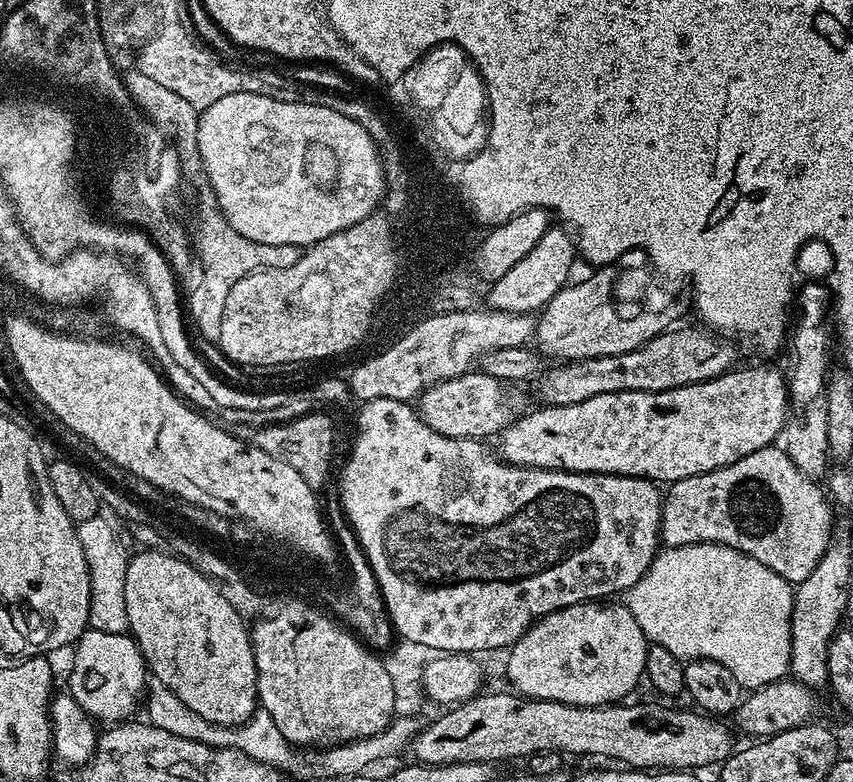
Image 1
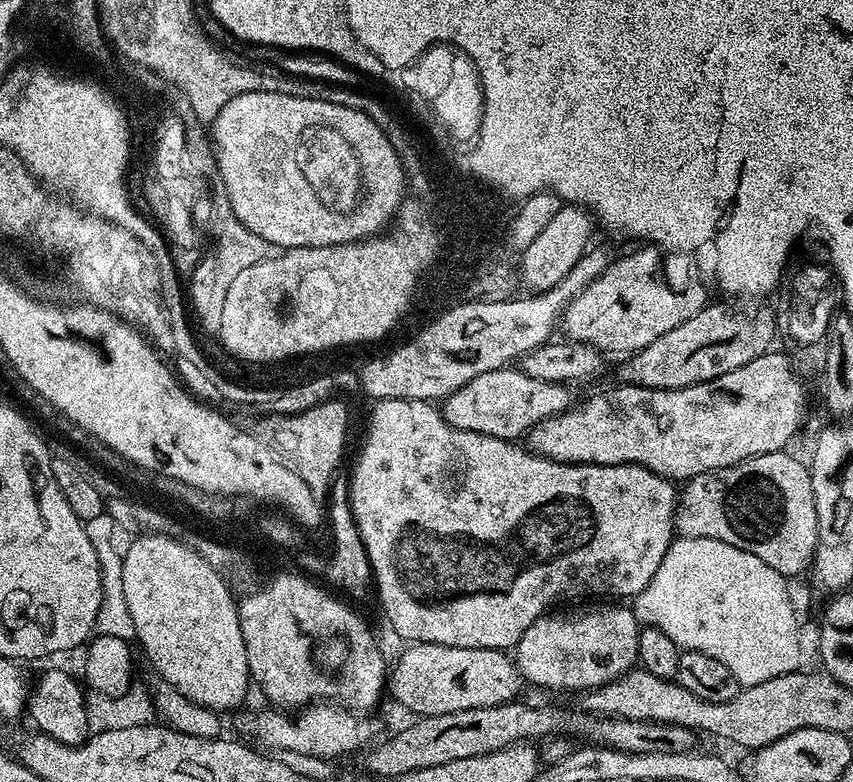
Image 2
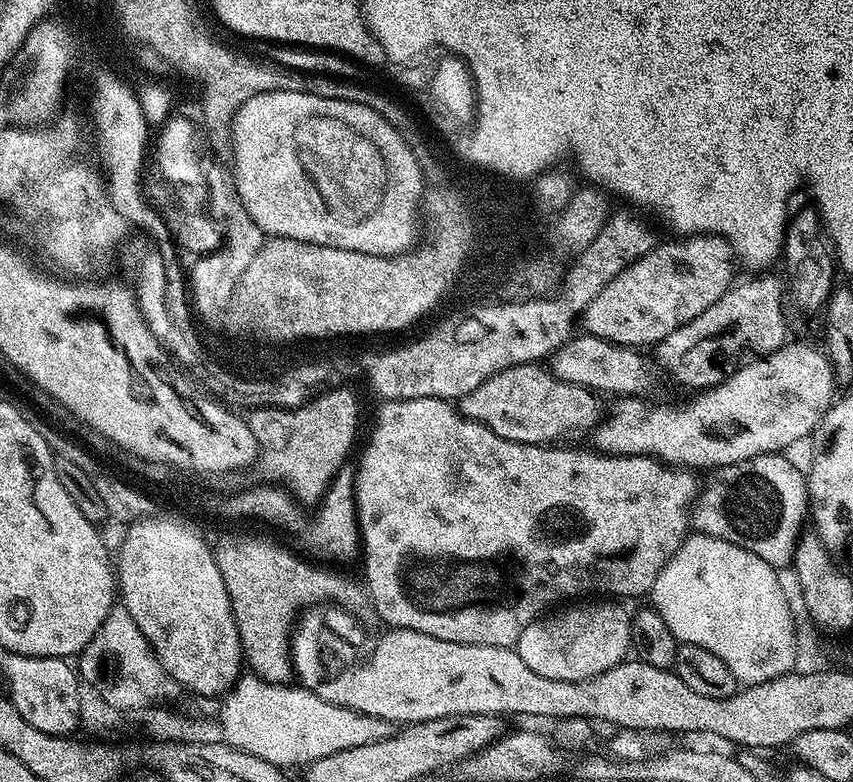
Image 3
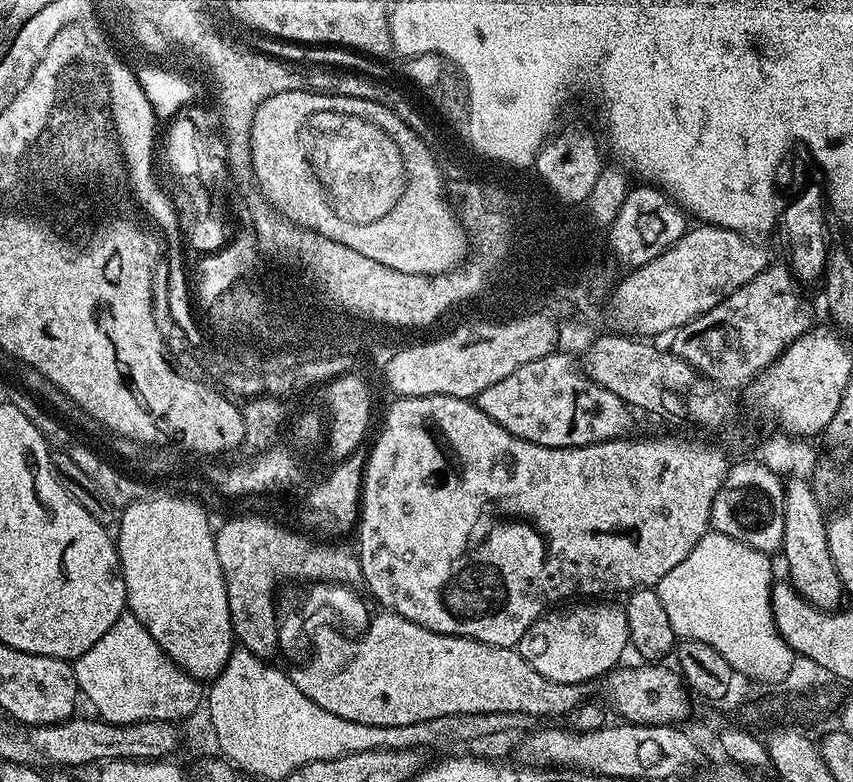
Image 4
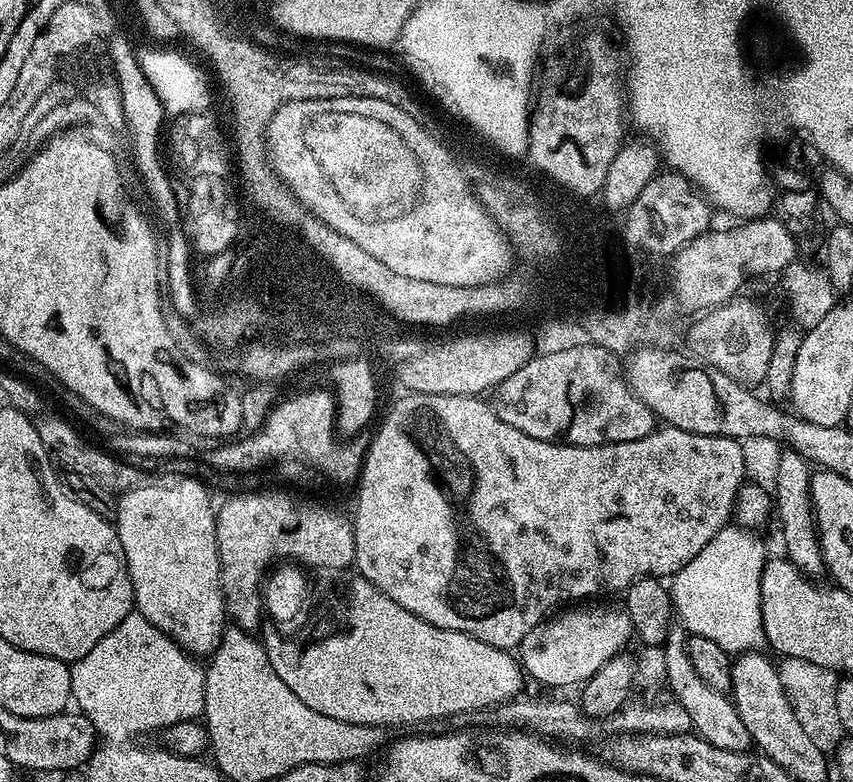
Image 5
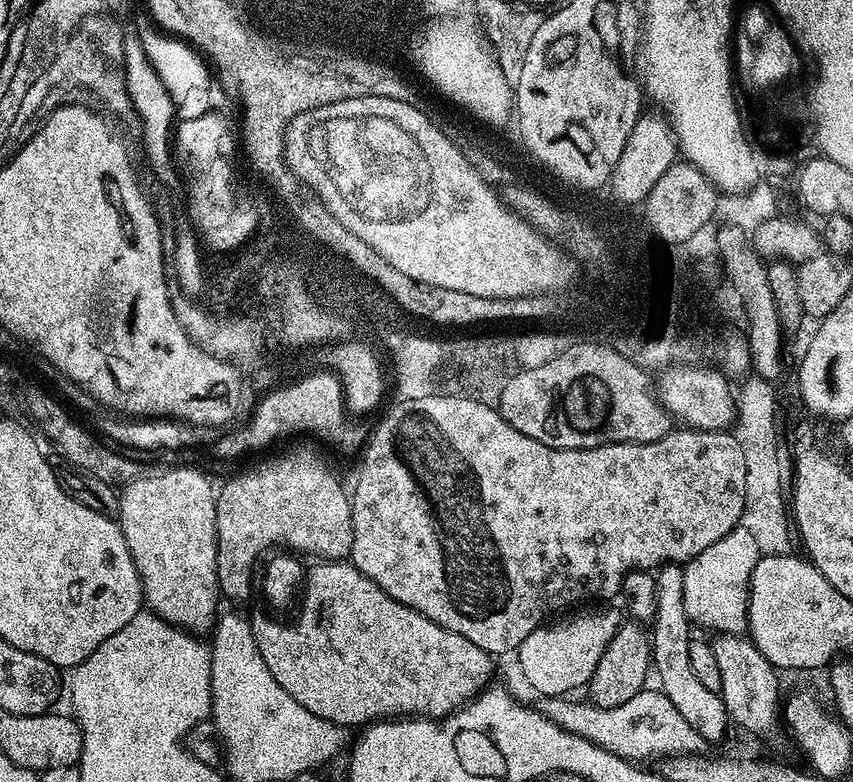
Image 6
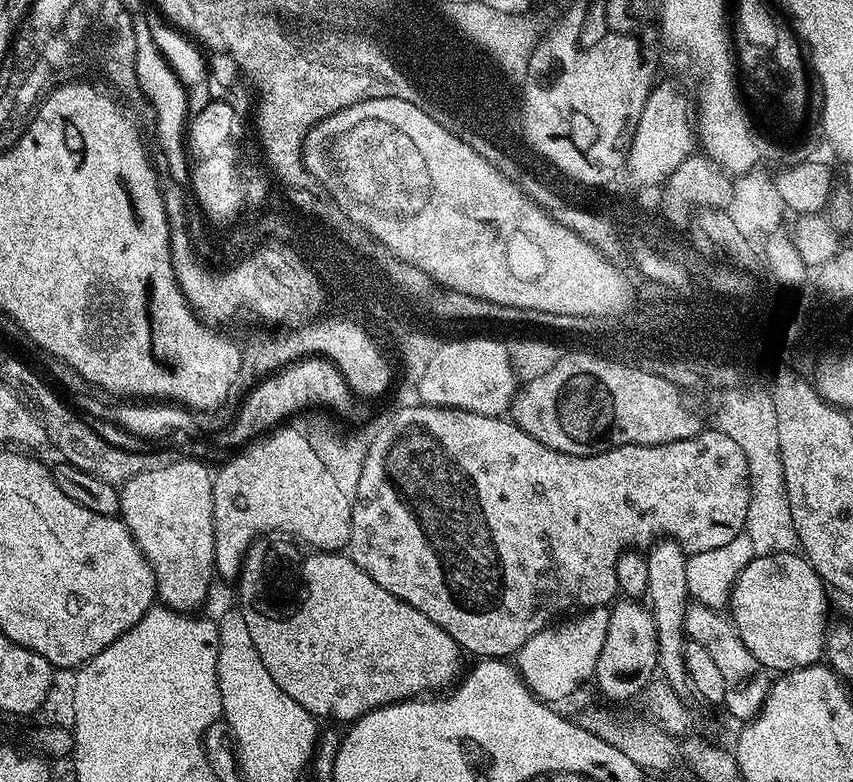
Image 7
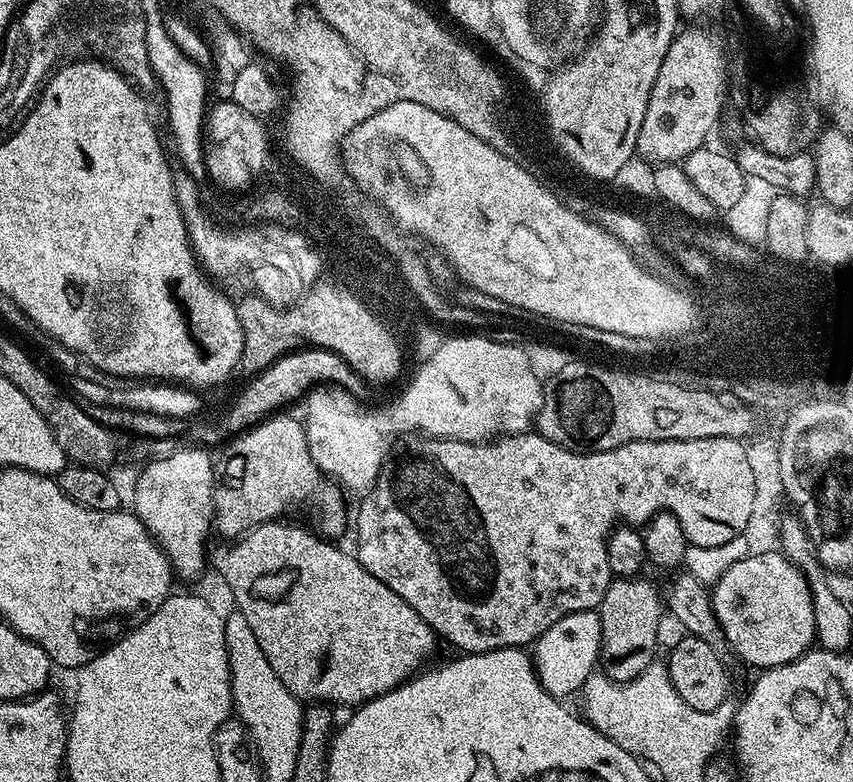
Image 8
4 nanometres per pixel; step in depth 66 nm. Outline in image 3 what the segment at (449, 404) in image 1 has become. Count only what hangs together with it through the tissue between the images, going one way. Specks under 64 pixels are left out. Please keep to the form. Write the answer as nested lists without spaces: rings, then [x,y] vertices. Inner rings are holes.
[[[533,362],[530,364],[519,364],[510,366],[482,382],[482,386],[474,386],[470,394],[461,396],[458,401],[460,413],[474,422],[482,422],[498,438],[506,438],[510,442],[519,444],[539,444],[541,446],[552,446],[563,436],[572,436],[575,432],[591,433],[600,424],[601,397],[593,392],[591,388],[583,388],[570,382],[562,382],[543,363]]]

